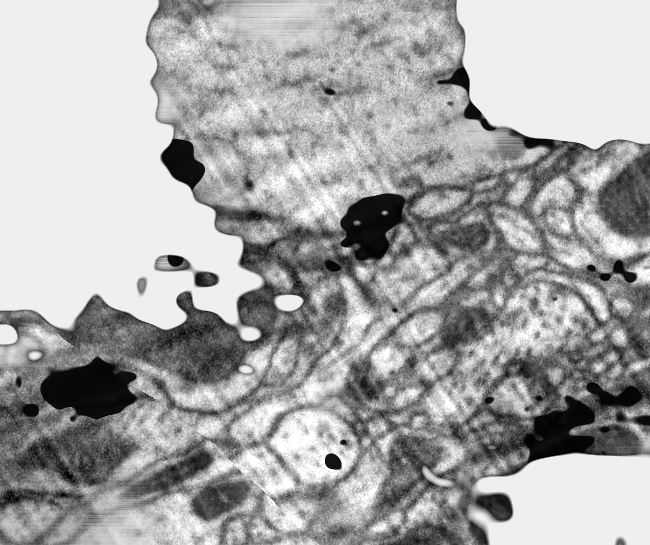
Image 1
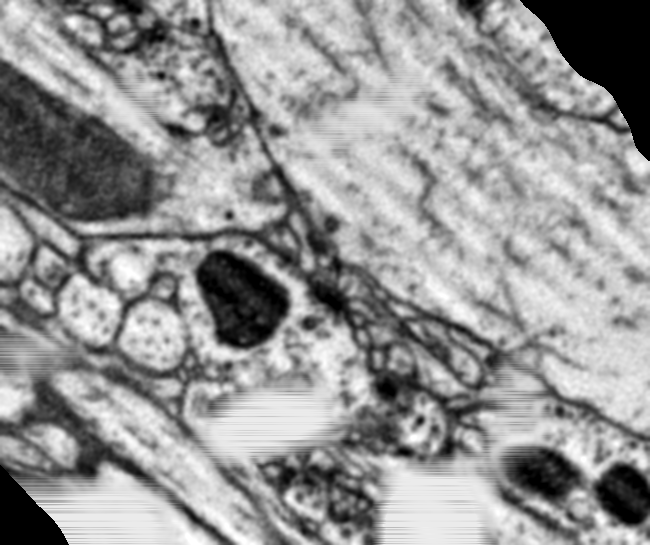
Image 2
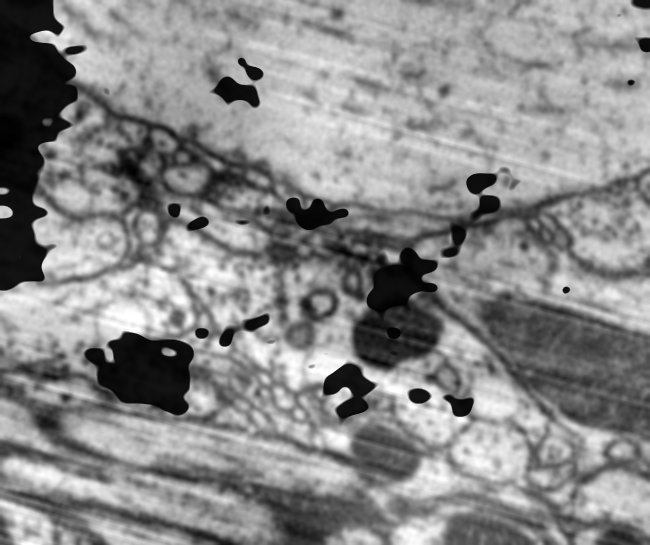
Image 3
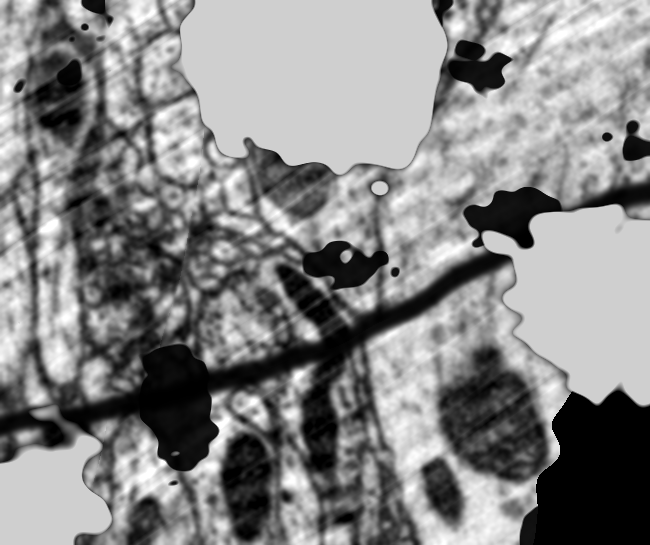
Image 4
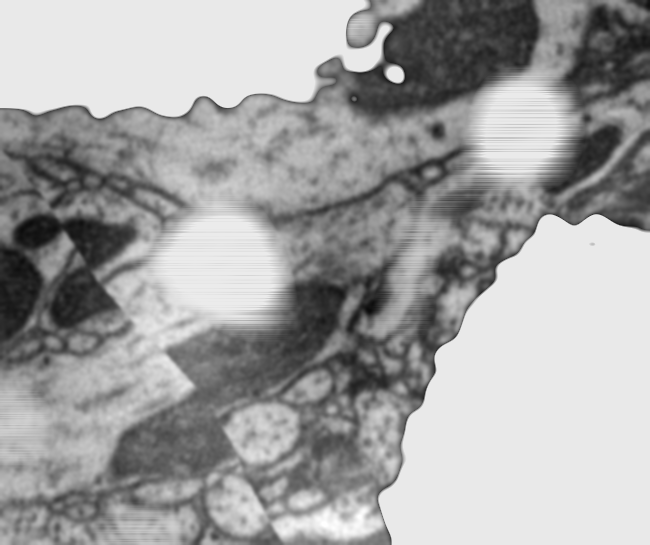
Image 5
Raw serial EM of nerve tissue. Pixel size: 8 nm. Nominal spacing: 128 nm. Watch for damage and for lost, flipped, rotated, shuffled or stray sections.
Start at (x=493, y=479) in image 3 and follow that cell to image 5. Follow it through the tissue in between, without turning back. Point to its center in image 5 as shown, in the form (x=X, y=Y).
(x=237, y=505)

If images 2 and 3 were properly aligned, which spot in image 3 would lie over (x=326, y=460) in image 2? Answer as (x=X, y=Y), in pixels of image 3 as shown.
(x=222, y=352)

